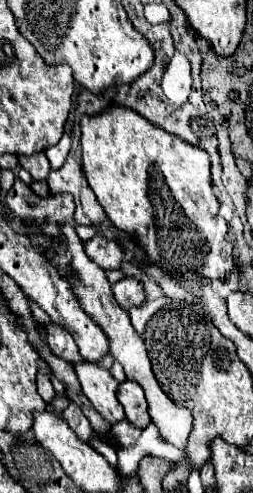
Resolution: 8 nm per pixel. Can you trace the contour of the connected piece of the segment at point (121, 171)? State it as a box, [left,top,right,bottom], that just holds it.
[81,108,237,280]

